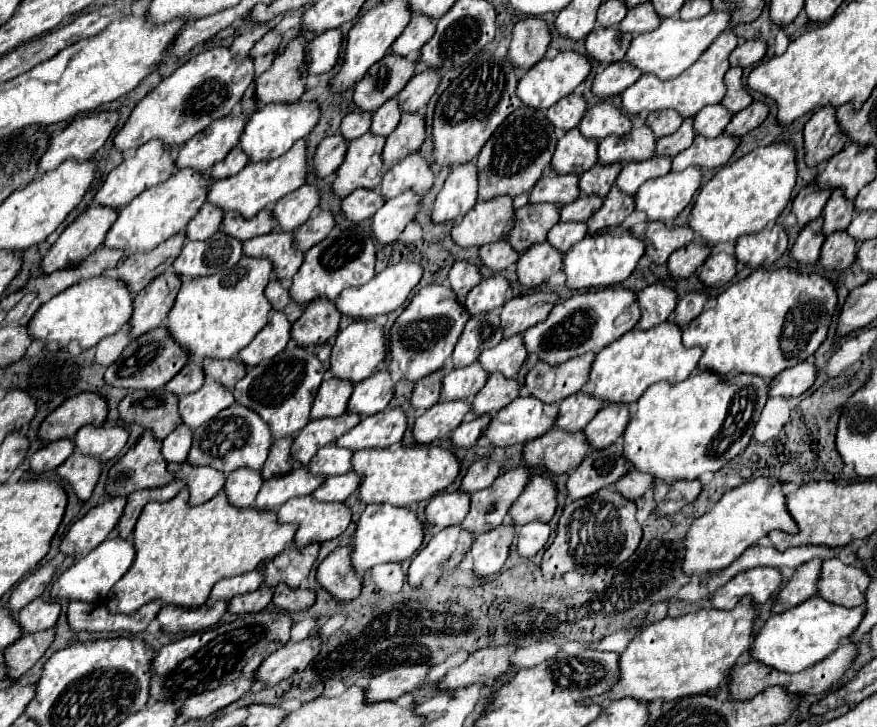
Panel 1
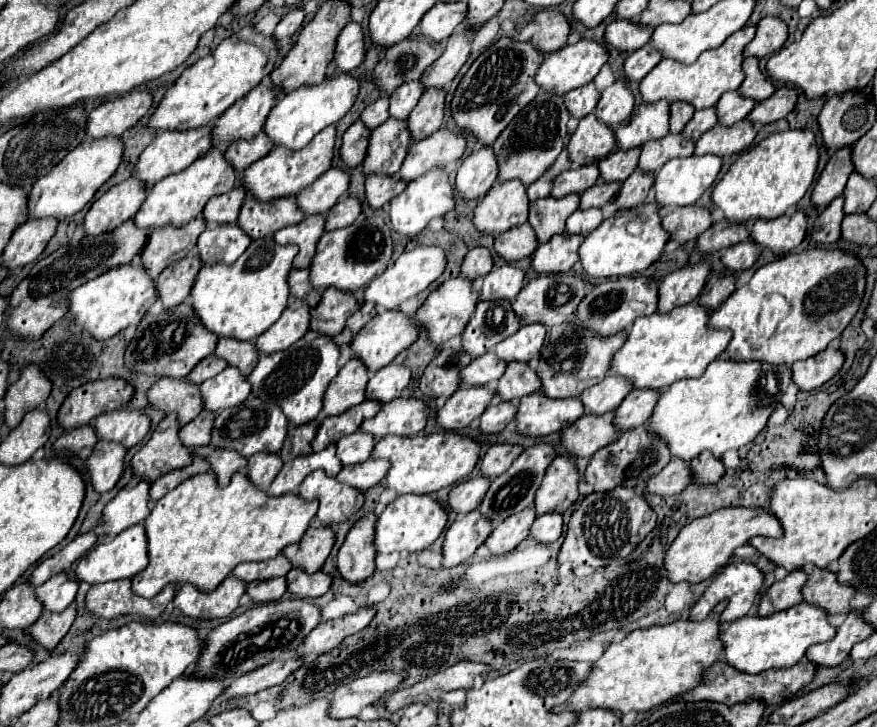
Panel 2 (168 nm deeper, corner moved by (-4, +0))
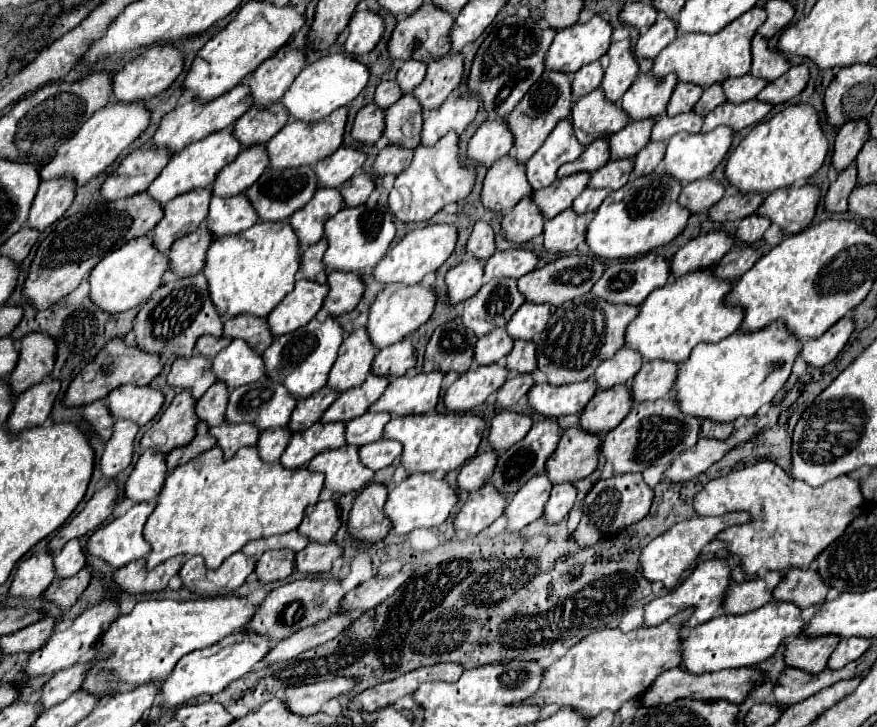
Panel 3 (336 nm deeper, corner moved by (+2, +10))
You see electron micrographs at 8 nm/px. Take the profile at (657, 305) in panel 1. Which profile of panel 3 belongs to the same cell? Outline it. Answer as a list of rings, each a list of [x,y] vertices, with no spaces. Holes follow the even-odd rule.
[[[722,231],[698,235],[672,257],[670,273],[674,279],[680,279],[698,269],[708,269],[716,265],[724,257],[724,253],[730,251],[730,247],[732,239]]]

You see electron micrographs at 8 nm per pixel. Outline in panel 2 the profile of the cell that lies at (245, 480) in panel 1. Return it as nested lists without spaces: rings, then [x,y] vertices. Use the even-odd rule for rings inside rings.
[[[254,453],[248,459],[248,477],[256,487],[268,489],[278,471],[282,469],[282,457],[280,453]]]

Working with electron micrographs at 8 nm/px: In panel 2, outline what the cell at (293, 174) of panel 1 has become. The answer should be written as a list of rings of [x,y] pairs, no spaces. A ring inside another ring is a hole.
[[[330,125],[298,151],[290,151],[286,147],[274,147],[266,157],[258,159],[254,165],[250,165],[250,169],[246,169],[240,185],[246,187],[260,201],[272,201],[278,197],[296,195],[300,189],[312,185],[324,171],[332,167],[334,145],[336,145],[336,125]]]

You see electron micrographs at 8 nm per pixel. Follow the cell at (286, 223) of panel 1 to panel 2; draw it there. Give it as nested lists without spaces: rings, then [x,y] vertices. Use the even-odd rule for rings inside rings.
[[[332,167],[298,195],[298,205],[306,215],[330,211],[332,205],[348,191],[348,185],[350,175],[338,167]]]

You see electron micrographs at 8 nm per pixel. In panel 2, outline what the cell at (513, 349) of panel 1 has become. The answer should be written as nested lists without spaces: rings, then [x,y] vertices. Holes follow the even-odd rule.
[[[532,323],[532,325],[522,325],[514,335],[504,339],[502,343],[496,345],[496,355],[504,361],[524,361],[528,363],[544,345],[546,337],[546,325],[542,323]]]

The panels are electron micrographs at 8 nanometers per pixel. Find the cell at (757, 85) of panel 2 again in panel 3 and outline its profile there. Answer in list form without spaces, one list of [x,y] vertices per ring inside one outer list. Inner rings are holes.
[[[760,35],[752,39],[752,67],[750,73],[758,79],[766,79],[768,83],[778,79],[790,69],[788,61],[782,53],[768,49],[768,41]]]

